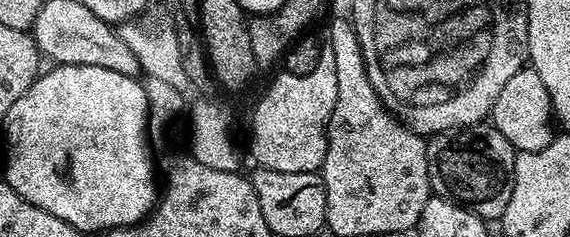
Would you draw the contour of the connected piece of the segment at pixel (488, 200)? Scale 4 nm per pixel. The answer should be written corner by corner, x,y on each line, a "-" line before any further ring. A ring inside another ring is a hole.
481,123
471,129
435,134
428,141
428,178
435,196
444,197
485,219
503,218
514,179
517,150
495,127

